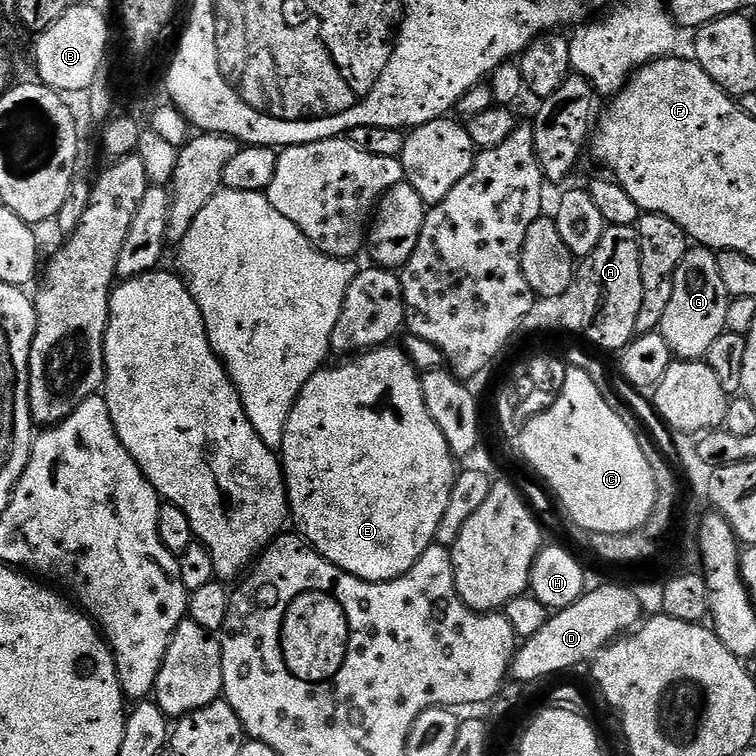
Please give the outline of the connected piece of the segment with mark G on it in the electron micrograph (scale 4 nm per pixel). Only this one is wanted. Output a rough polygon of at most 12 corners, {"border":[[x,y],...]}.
{"border":[[689,247],[658,331],[704,360],[726,330],[717,253]]}

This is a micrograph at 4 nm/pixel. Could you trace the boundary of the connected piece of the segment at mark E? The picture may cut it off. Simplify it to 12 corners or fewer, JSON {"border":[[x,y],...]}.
{"border":[[403,347],[321,367],[278,449],[295,531],[402,578],[457,461]]}

